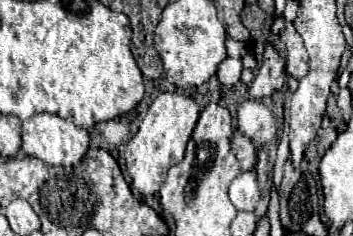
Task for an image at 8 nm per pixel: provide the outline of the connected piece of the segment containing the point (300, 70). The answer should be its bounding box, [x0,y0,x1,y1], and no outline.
[286,47,308,79]

